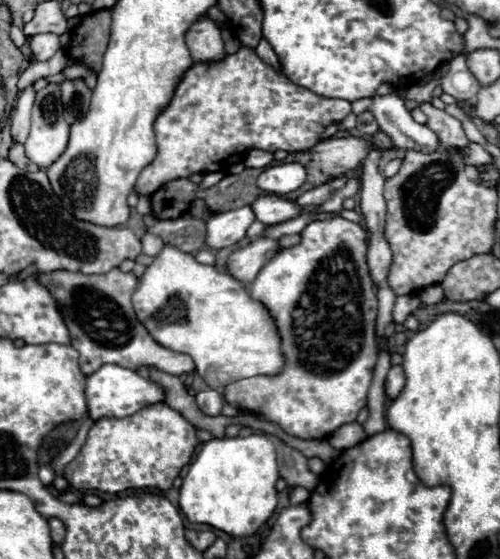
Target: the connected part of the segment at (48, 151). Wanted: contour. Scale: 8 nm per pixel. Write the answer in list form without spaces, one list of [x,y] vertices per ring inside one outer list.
[[[49,83],[37,91],[31,115],[31,131],[25,141],[25,155],[41,169],[49,167],[65,151],[69,141],[69,125],[63,119],[61,87]]]

